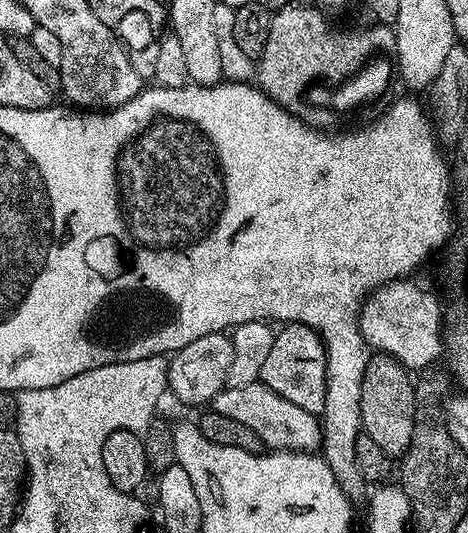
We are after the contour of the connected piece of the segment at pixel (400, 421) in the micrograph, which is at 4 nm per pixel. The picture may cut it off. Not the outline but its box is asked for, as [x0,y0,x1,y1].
[361,351,417,459]

